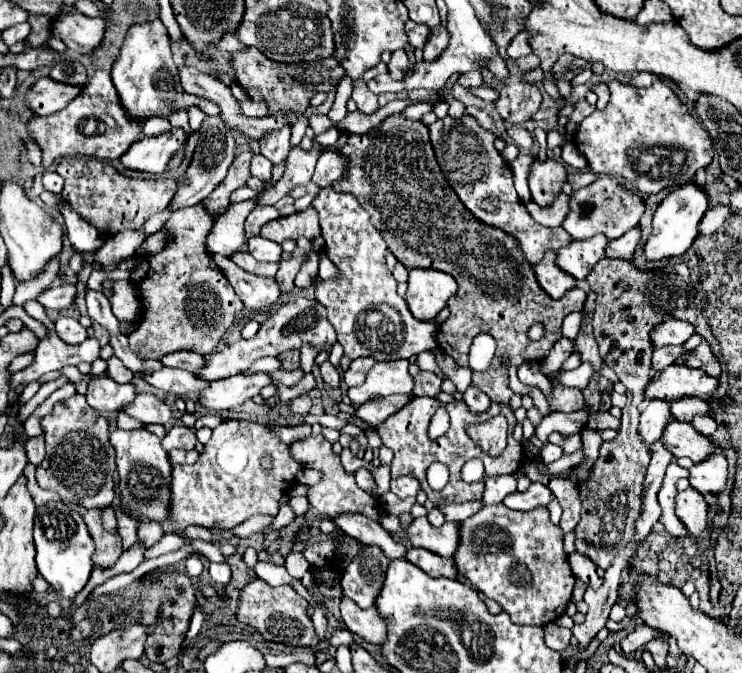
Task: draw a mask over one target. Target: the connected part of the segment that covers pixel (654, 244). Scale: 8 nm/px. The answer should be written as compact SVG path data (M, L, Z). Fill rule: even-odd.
M683 184L683 186L677 186L673 192L669 192L653 214L653 224L651 224L653 230L643 246L645 260L657 262L663 258L677 258L685 254L693 244L693 240L697 238L697 226L703 214L707 212L707 208L709 208L707 194L699 190L695 184Z

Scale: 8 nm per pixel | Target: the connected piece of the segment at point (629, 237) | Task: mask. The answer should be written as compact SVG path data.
M633 228L633 230L629 230L627 234L623 234L621 238L617 238L617 240L609 240L605 256L607 256L607 258L631 260L633 250L635 250L635 246L639 244L639 240L641 240L641 232L639 232L639 228Z

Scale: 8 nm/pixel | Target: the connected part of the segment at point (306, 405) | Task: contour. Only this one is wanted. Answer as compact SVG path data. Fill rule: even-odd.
M303 394L291 402L291 414L307 414L311 410L311 398L309 394Z

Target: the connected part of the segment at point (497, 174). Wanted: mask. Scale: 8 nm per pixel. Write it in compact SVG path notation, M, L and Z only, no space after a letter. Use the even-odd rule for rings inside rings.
M469 114L463 116L461 120L453 120L449 116L441 118L429 126L429 132L431 132L431 144L435 150L437 162L441 166L441 172L445 180L451 184L451 188L457 192L463 206L479 222L495 228L503 228L503 232L507 232L509 236L515 236L529 264L537 264L543 258L545 250L551 248L557 252L559 248L563 248L573 240L561 226L547 228L537 224L529 216L527 208L523 206L523 202L515 192L509 164L493 146L495 134L483 130Z

